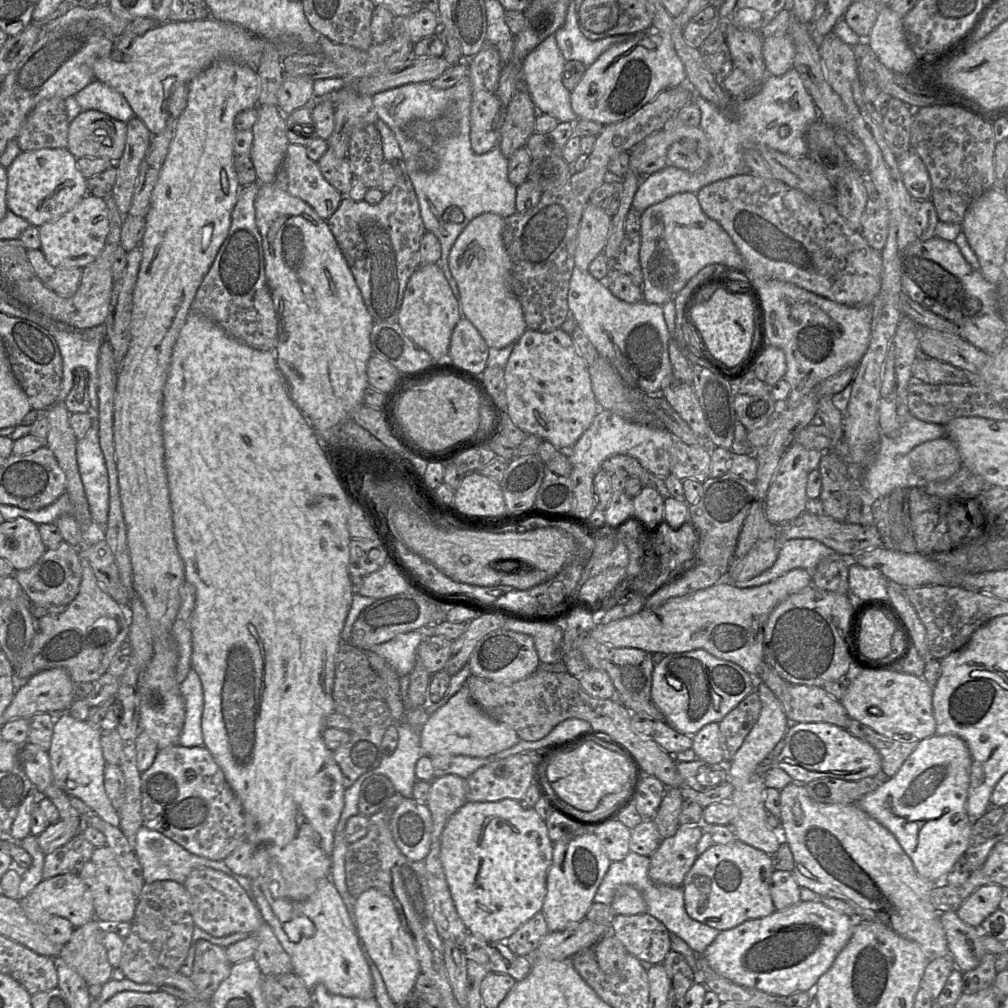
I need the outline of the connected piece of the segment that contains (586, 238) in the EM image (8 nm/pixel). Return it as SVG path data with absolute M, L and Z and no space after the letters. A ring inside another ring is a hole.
M587 204L579 224L575 266L587 271L590 263L604 251L611 226L611 217L604 208Z

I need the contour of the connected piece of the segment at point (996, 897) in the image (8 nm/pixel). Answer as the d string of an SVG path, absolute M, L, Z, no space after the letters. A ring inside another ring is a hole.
M986 884L977 888L959 907L957 914L966 924L977 927L999 908L1002 886Z

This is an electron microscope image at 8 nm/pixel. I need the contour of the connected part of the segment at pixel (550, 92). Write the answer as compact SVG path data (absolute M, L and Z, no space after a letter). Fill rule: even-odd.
M548 36L522 62L522 82L525 83L539 113L554 116L559 122L575 122L578 117L571 107L570 92L562 82L562 71L566 60L558 48L556 38Z

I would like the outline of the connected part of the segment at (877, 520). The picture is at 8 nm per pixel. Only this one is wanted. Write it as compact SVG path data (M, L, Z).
M896 488L893 494L880 497L872 506L874 524L881 537L881 547L902 553L917 552L909 512L908 492L910 488Z

